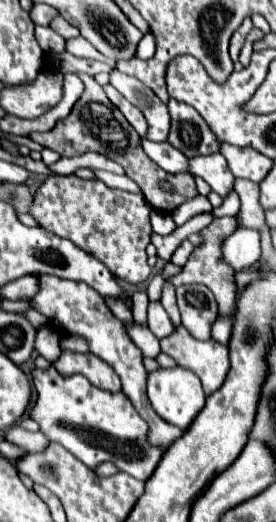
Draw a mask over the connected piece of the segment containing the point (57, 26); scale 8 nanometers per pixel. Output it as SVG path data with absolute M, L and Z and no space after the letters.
M57 16L57 18L53 18L51 20L51 24L49 24L59 36L63 36L65 40L69 40L69 38L75 38L75 36L79 36L79 30L75 30L75 26L71 26L65 18L61 18L61 16Z

